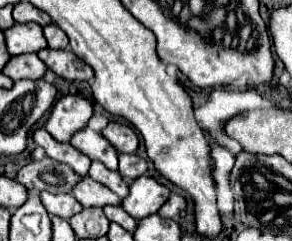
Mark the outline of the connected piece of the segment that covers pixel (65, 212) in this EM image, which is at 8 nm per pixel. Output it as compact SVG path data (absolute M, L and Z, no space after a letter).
M41 192L41 202L47 208L47 212L51 216L59 216L69 220L73 214L77 214L79 210L83 210L83 206L71 196L71 194L49 194L49 192Z

